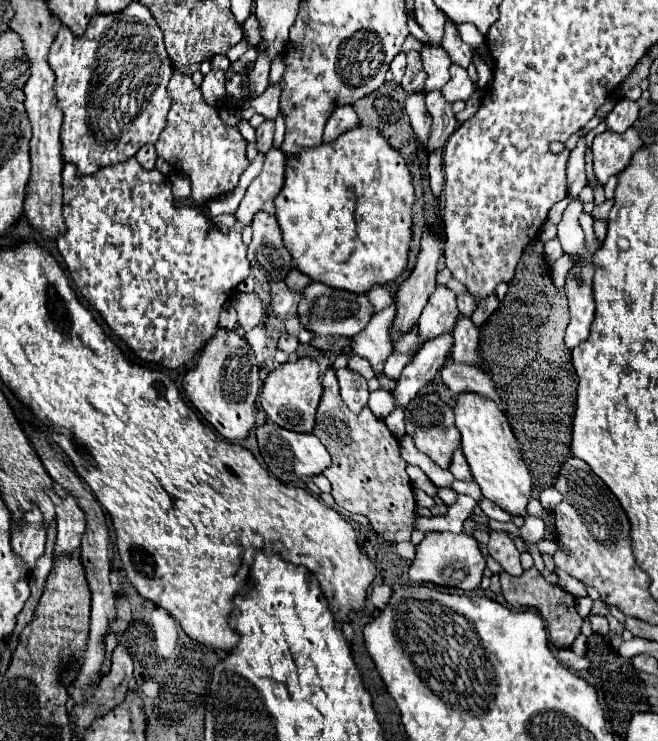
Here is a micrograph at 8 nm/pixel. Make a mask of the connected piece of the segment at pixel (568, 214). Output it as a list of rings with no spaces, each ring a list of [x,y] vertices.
[[[572,196],[568,208],[564,210],[564,218],[558,224],[558,238],[562,242],[563,250],[566,253],[576,255],[578,264],[582,265],[586,259],[587,251],[584,249],[584,232],[578,224],[580,212],[582,212],[582,200]]]

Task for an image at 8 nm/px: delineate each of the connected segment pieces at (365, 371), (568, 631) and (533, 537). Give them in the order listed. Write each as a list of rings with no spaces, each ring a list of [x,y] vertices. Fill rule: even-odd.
[[[344,350],[344,354],[348,354],[348,368],[350,368],[350,370],[362,374],[366,380],[370,380],[370,378],[374,376],[374,374],[372,374],[372,368],[370,368],[370,364],[368,364],[368,360],[364,360],[364,358],[356,356],[356,354],[352,354],[350,350]]]
[[[536,568],[526,570],[518,578],[510,578],[506,572],[500,572],[500,584],[502,584],[504,598],[512,608],[536,608],[536,612],[546,622],[550,640],[556,648],[570,648],[572,646],[572,642],[580,634],[580,626],[582,626],[582,618],[576,612],[576,602],[574,602],[572,594],[568,594],[560,586],[548,584]]]
[[[528,516],[524,526],[520,528],[520,534],[524,540],[528,542],[538,542],[544,538],[544,532],[546,532],[546,524],[542,518],[534,518],[534,516]]]

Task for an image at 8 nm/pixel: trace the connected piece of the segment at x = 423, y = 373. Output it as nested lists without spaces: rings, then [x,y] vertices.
[[[452,330],[428,340],[420,352],[414,356],[414,360],[404,368],[392,396],[396,400],[396,406],[406,406],[420,388],[430,384],[438,370],[444,366],[448,354],[452,350]]]

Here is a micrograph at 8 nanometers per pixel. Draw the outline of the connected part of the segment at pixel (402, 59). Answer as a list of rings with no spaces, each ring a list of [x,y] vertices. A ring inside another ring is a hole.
[[[400,52],[400,54],[392,60],[392,64],[390,64],[390,70],[392,70],[396,82],[402,80],[402,76],[404,76],[404,68],[406,68],[406,54]]]

